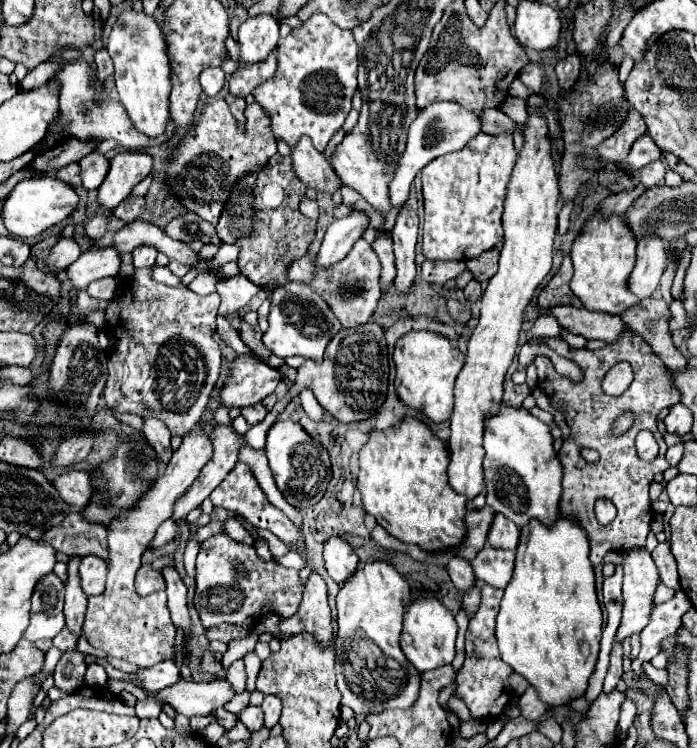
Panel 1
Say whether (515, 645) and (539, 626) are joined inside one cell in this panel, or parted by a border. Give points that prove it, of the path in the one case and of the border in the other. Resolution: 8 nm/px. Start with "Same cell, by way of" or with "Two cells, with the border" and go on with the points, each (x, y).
Same cell, by way of (524, 633)

